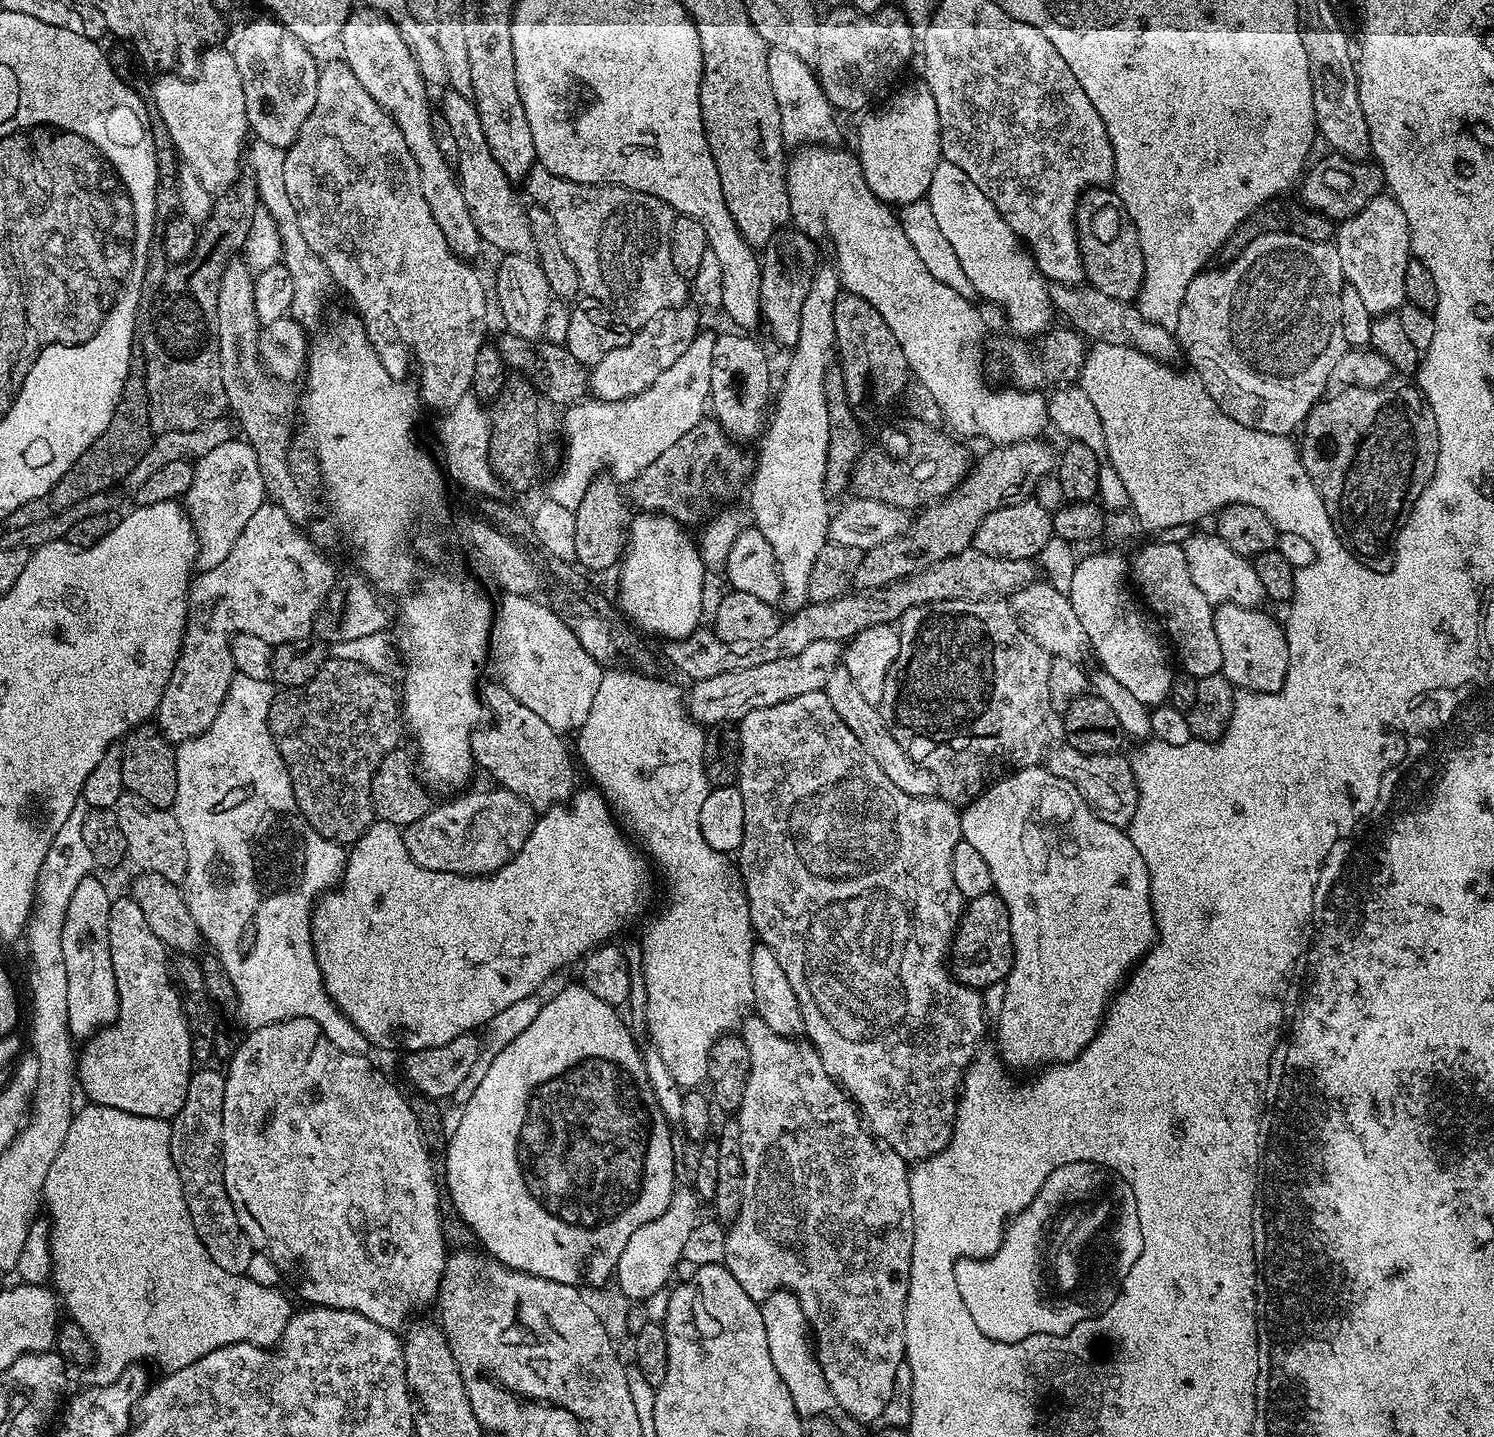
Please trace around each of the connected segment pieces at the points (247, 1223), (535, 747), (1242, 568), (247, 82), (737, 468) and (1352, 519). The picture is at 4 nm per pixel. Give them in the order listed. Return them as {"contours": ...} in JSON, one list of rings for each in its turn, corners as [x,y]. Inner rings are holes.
{"contours":[[[[290,1018],[251,1029],[241,1039],[238,1050],[226,1064],[226,1102],[222,1102],[222,1163],[226,1194],[230,1194],[234,1214],[238,1214],[238,1226],[242,1226],[253,1249],[265,1252],[274,1266],[278,1266],[281,1277],[296,1284],[301,1298],[308,1300],[304,1302],[322,1308],[336,1308],[340,1312],[357,1312],[378,1322],[378,1326],[400,1330],[405,1327],[409,1319],[407,1316],[415,1308],[424,1308],[431,1300],[433,1303],[439,1297],[448,1256],[438,1218],[438,1190],[434,1170],[422,1142],[412,1105],[407,1099],[404,1101],[403,1094],[372,1062],[367,1056],[346,1054],[346,1050],[338,1050],[338,1046],[326,1038],[322,1026],[310,1018]]],[[[499,682],[488,684],[485,688],[483,685],[482,700],[487,709],[488,706],[492,709],[492,723],[481,729],[479,727],[472,733],[473,763],[479,769],[484,768],[496,780],[495,783],[522,797],[537,813],[543,814],[551,807],[567,803],[575,795],[578,783],[576,784],[575,759],[569,747],[567,750],[561,733],[554,731],[542,718],[539,718],[534,710],[518,702],[518,698],[514,698],[514,694],[510,694],[508,689]]],[[[1200,532],[1197,536],[1196,533],[1189,535],[1182,545],[1186,554],[1186,566],[1190,566],[1190,578],[1194,578],[1194,586],[1206,594],[1213,606],[1237,604],[1243,608],[1260,608],[1266,597],[1252,560],[1230,550],[1230,546],[1226,546],[1220,536],[1208,532]]],[[[267,18],[268,20],[252,20],[240,33],[236,36],[236,41],[230,44],[230,51],[234,58],[234,66],[238,66],[238,75],[242,77],[242,94],[246,94],[246,118],[251,135],[262,142],[270,142],[270,146],[278,146],[287,150],[294,142],[294,138],[298,134],[298,130],[302,130],[302,122],[306,122],[306,118],[310,114],[310,110],[314,110],[314,98],[318,94],[318,78],[320,77],[320,68],[316,60],[312,57],[313,49],[307,44],[303,44],[298,37],[290,34],[290,30],[286,30],[286,26],[275,18]]],[[[717,419],[700,420],[698,426],[694,426],[694,430],[682,434],[682,438],[678,438],[678,442],[670,446],[670,450],[654,458],[654,462],[650,462],[650,466],[646,466],[646,470],[642,470],[642,474],[638,474],[638,478],[631,481],[631,503],[633,505],[636,503],[641,513],[659,512],[661,516],[672,516],[685,526],[693,526],[692,524],[696,523],[699,525],[701,521],[711,517],[717,511],[716,503],[719,500],[732,500],[743,488],[745,491],[754,472],[754,460],[753,457],[748,457],[739,446],[741,445],[725,431]]],[[[1393,378],[1388,380],[1384,385],[1377,388],[1363,387],[1344,387],[1337,397],[1327,397],[1321,399],[1309,414],[1308,419],[1302,425],[1302,433],[1304,437],[1299,437],[1298,447],[1300,449],[1300,461],[1306,470],[1306,474],[1310,474],[1310,478],[1314,482],[1314,486],[1318,490],[1318,494],[1322,498],[1322,502],[1326,506],[1326,510],[1330,514],[1332,524],[1336,527],[1336,532],[1340,535],[1340,539],[1347,544],[1348,548],[1359,556],[1363,563],[1376,572],[1389,572],[1392,569],[1392,561],[1394,559],[1393,544],[1396,535],[1403,528],[1404,523],[1408,520],[1408,515],[1414,510],[1414,506],[1418,502],[1418,498],[1426,490],[1426,486],[1430,482],[1430,478],[1436,469],[1438,462],[1438,450],[1440,443],[1438,442],[1438,422],[1434,422],[1434,410],[1428,405],[1428,400],[1424,393],[1420,391],[1415,383],[1407,384],[1407,379]]]]}

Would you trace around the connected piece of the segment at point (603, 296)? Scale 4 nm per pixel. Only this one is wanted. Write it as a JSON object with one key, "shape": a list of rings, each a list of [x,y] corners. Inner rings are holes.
{"shape":[[[539,166],[529,172],[526,187],[535,207],[550,210],[550,218],[554,218],[558,226],[562,250],[566,250],[566,258],[570,258],[570,262],[574,262],[574,270],[578,270],[583,295],[609,308],[629,329],[641,328],[667,308],[681,307],[687,301],[684,299],[690,296],[689,281],[674,270],[674,258],[670,254],[670,234],[678,213],[662,202],[662,198],[630,190],[621,184],[570,182]]]}

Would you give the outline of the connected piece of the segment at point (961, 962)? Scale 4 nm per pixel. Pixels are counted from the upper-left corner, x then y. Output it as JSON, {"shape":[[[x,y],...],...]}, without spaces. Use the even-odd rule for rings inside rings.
{"shape":[[[994,890],[982,894],[982,898],[967,901],[952,938],[950,967],[957,980],[977,990],[1007,981],[1012,969],[1010,910],[1006,910],[1006,902],[1002,902],[1002,898]]]}

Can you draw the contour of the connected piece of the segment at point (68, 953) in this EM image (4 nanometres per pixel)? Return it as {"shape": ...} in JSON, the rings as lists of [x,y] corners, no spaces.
{"shape":[[[93,874],[82,878],[74,895],[70,897],[70,906],[66,909],[66,922],[62,922],[62,958],[66,961],[66,1008],[70,1034],[80,1042],[96,1035],[101,1028],[116,1021],[118,1014],[118,986],[114,978],[114,962],[110,962],[110,906],[113,898],[106,892],[100,876]]]}

